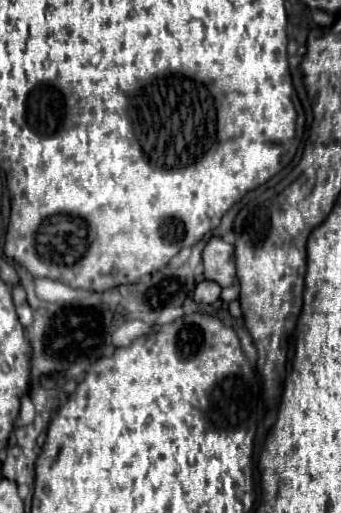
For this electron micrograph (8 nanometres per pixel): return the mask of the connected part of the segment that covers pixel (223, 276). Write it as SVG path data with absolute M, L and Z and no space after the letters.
M211 238L203 248L205 278L219 286L231 286L235 282L235 258L233 246L221 238Z

